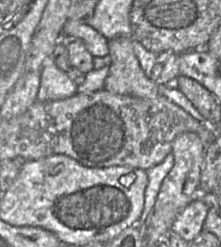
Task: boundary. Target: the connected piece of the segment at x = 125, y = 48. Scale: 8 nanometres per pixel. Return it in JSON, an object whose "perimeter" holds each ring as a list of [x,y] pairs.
{"perimeter":[[[119,36],[109,41],[111,63],[103,89],[119,95],[155,98],[158,85],[142,70],[133,50],[131,36]]]}

